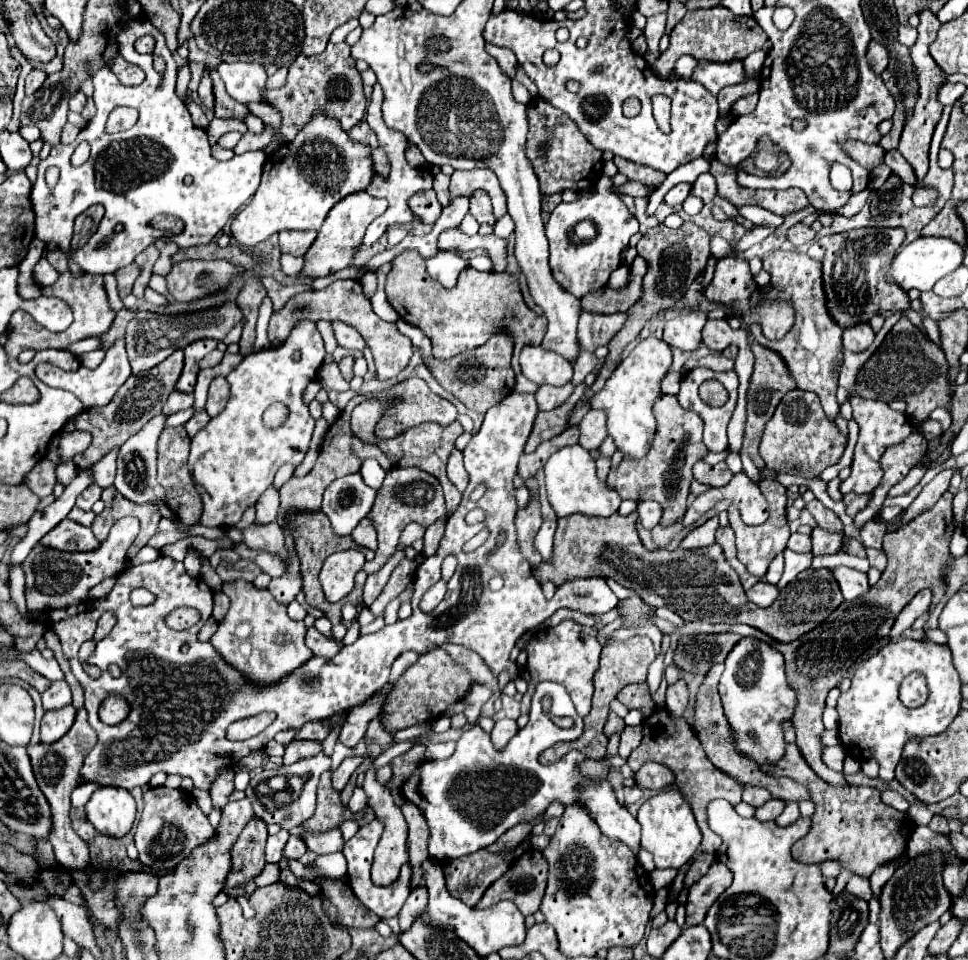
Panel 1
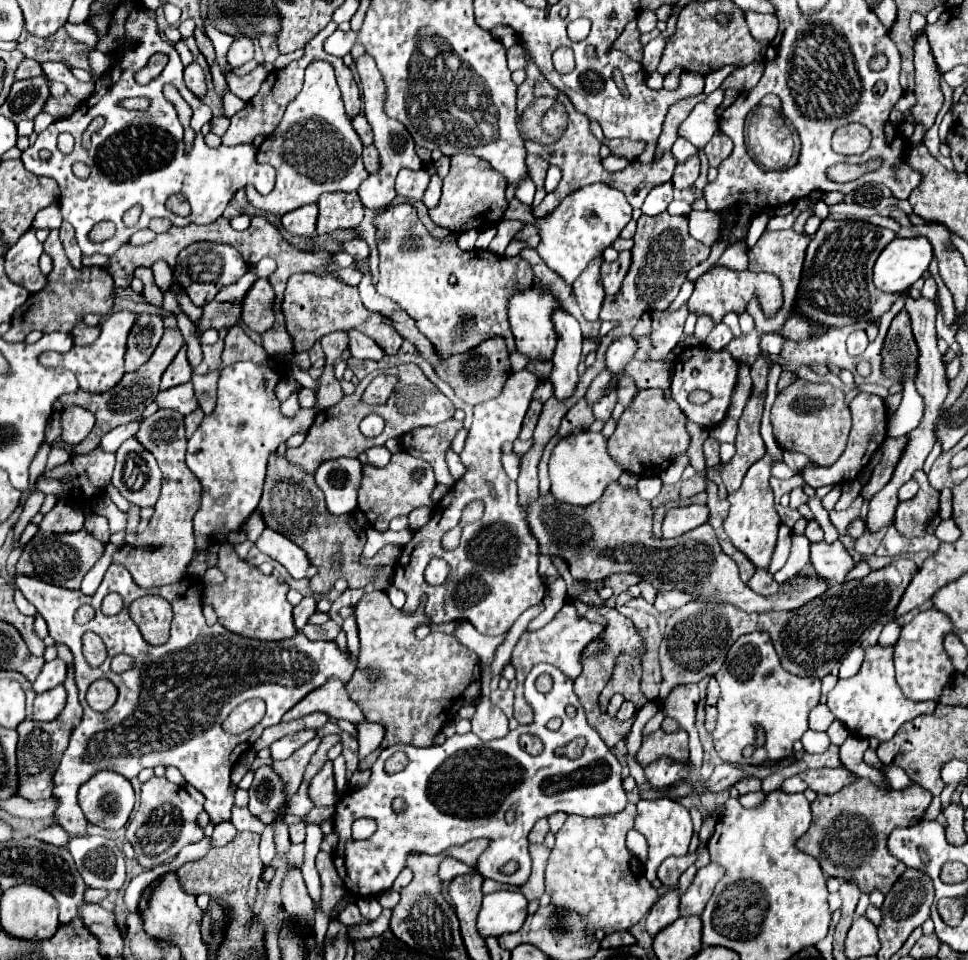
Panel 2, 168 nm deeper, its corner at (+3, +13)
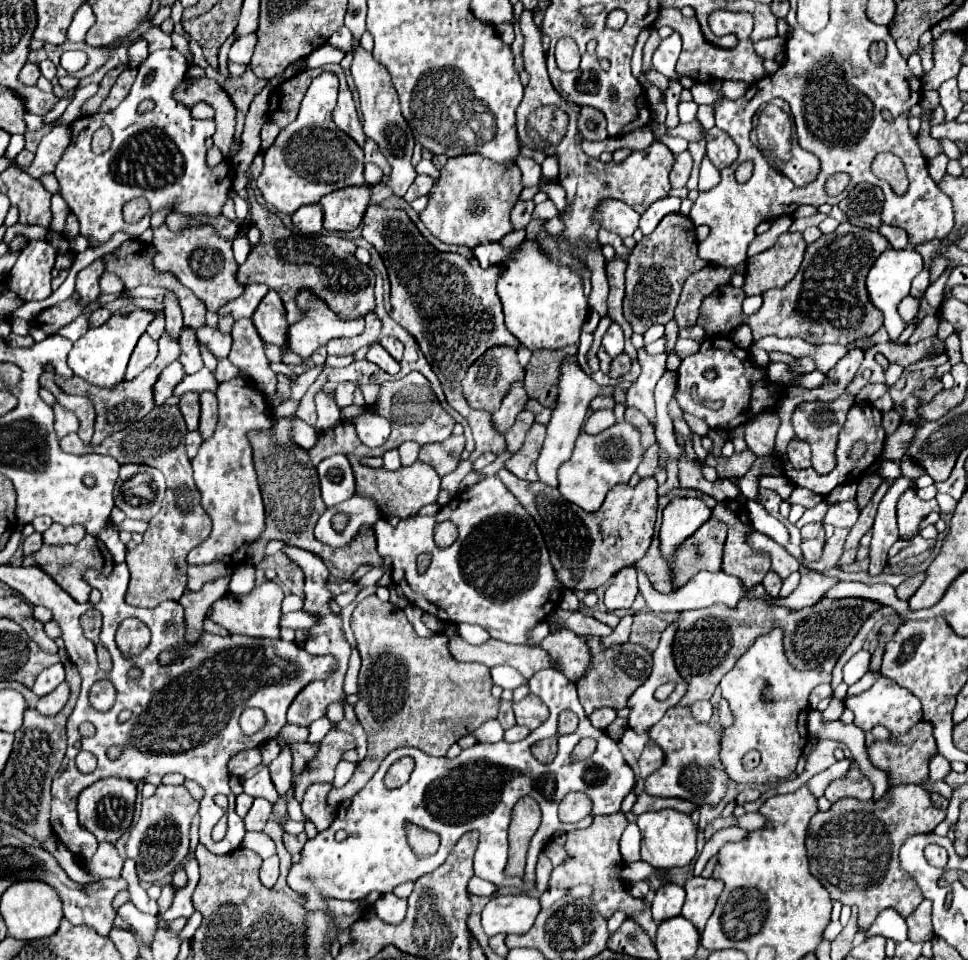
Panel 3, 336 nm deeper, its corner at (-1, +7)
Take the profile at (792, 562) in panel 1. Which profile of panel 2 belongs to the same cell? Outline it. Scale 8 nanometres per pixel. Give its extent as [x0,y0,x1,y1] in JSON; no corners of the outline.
[775,536,811,584]

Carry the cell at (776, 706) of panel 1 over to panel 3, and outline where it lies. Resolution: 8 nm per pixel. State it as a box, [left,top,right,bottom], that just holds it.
[719,628,831,784]

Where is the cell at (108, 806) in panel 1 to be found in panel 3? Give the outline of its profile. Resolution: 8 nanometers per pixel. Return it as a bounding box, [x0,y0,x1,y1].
[77,778,137,844]

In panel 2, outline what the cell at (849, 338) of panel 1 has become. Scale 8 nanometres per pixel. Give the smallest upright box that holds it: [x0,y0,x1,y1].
[847,330,869,356]

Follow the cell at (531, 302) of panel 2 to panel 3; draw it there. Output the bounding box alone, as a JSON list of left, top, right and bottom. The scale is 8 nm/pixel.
[473,238,589,350]

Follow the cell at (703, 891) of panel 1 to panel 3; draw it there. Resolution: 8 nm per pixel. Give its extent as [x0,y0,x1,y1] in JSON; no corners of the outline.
[681,876,723,932]

